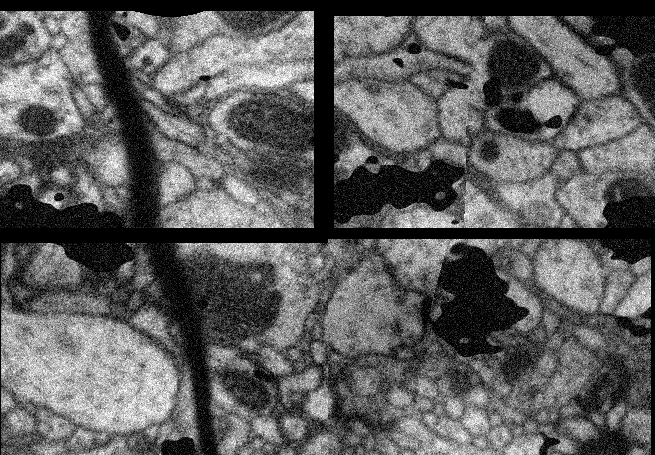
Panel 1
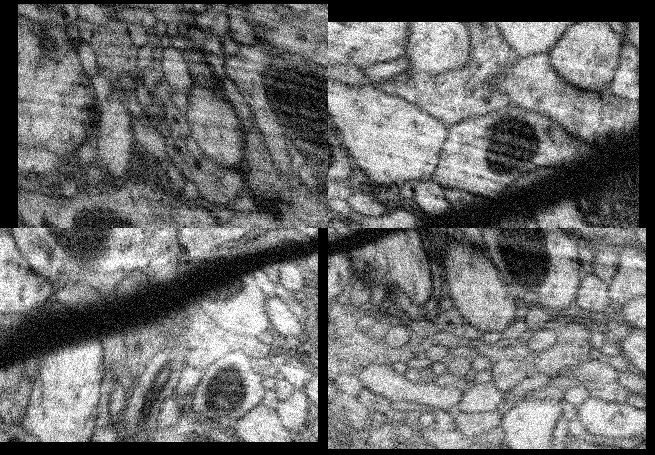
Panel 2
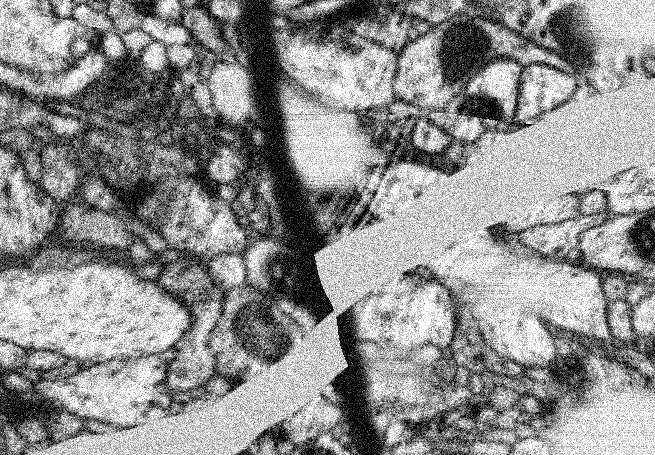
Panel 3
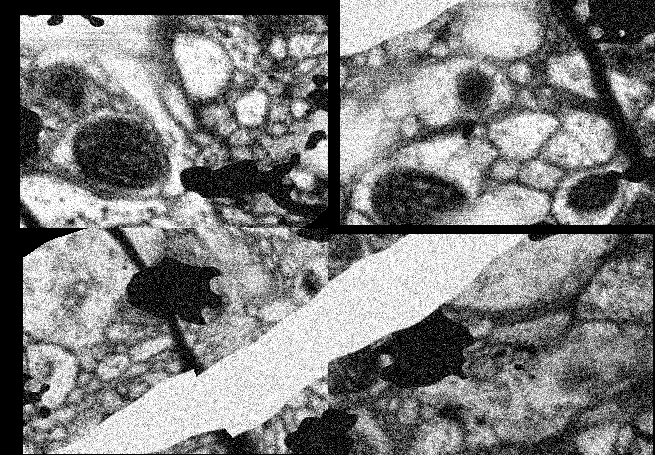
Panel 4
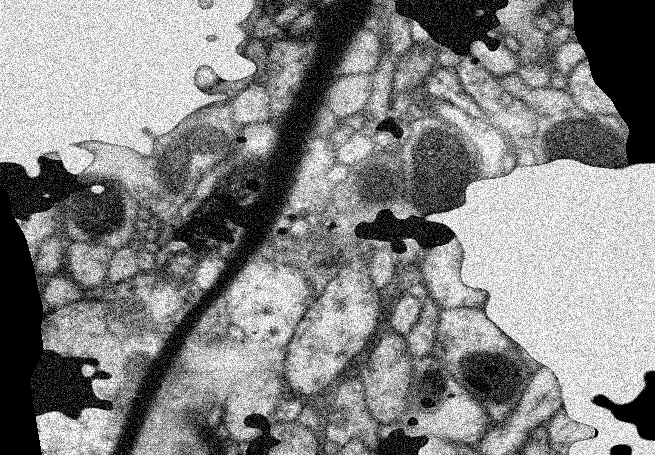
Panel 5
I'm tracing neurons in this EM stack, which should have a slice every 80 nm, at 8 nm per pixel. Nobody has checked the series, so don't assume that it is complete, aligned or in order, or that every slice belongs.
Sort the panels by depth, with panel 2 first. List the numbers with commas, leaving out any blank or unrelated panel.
2, 4, 3, 5, 1

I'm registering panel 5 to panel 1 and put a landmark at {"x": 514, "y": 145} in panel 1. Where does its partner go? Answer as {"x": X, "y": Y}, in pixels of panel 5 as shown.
{"x": 407, "y": 382}

